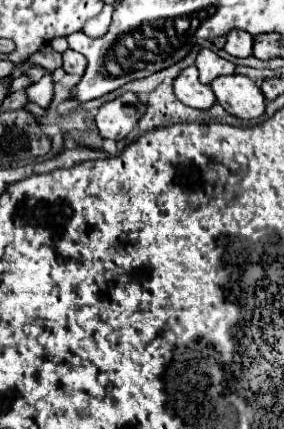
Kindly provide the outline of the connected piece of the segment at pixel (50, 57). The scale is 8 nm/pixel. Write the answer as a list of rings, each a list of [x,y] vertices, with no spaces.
[[[44,45],[40,51],[36,51],[30,59],[28,59],[28,63],[32,63],[32,65],[40,65],[40,67],[44,67],[46,71],[56,71],[58,67],[62,67],[62,53],[58,53],[58,51],[54,51],[50,45]]]

